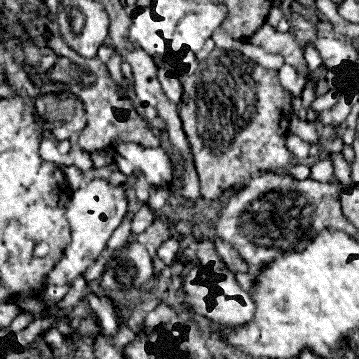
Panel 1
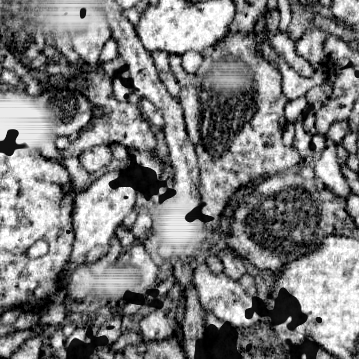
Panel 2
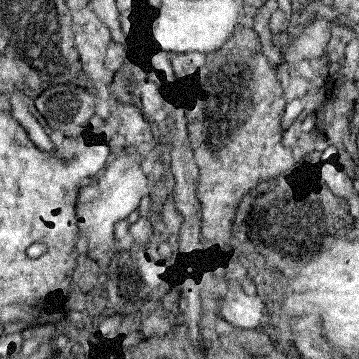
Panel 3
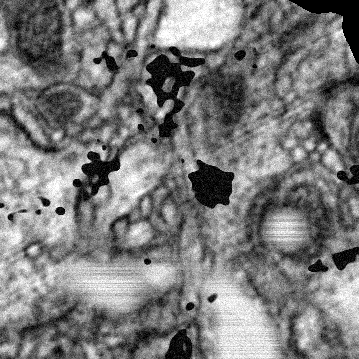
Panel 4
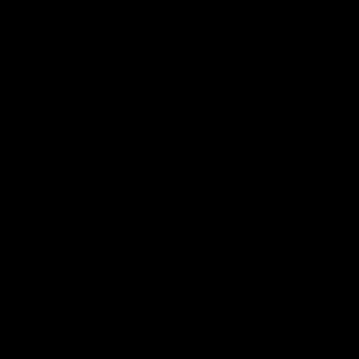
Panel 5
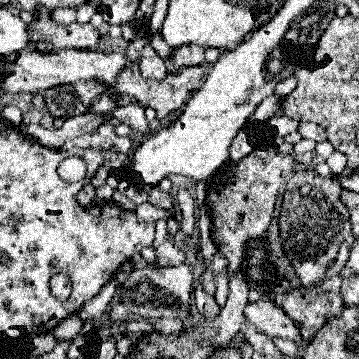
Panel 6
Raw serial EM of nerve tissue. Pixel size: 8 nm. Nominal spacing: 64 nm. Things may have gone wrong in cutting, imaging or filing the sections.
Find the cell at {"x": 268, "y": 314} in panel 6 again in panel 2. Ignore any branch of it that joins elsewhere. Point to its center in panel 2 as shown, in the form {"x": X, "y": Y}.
{"x": 218, "y": 294}

